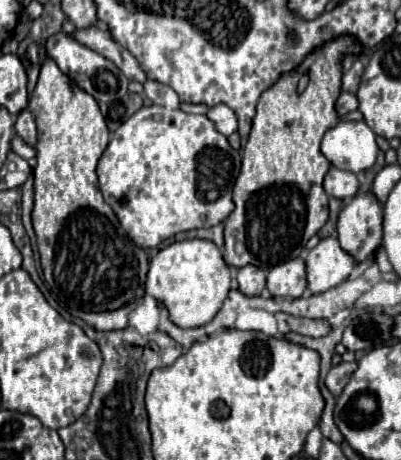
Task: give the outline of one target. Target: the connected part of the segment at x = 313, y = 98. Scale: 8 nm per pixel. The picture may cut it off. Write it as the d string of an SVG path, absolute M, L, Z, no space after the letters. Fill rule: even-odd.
M353 35L331 39L261 93L253 129L243 149L241 173L233 187L235 209L225 219L223 257L229 265L255 265L269 271L277 263L299 257L309 237L325 225L329 199L323 191L323 177L331 163L319 147L325 131L339 123L335 101L341 93L343 57L359 57L363 51ZM307 71L309 83L303 93L297 93L299 79Z

